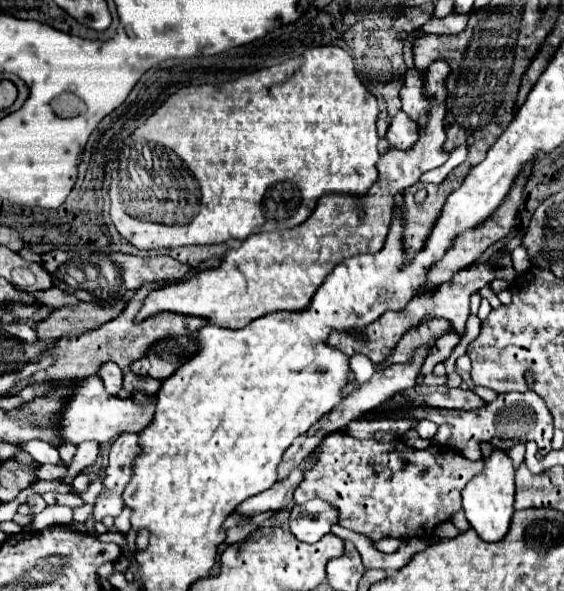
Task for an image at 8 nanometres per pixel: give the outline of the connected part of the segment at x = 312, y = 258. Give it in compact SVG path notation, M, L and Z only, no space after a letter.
M436 59L432 65L428 65L428 69L418 71L418 67L410 67L404 75L404 83L400 89L400 101L402 101L402 111L410 117L416 119L416 123L420 123L420 139L408 149L408 151L400 151L396 147L388 147L384 155L380 155L378 161L378 179L376 183L370 187L370 191L362 197L338 197L338 195L326 195L318 201L316 209L312 211L312 215L292 227L292 229L284 229L284 231L270 231L270 233L260 233L260 235L250 235L238 249L230 249L224 255L224 261L220 263L220 267L216 269L208 269L196 275L190 275L188 279L184 279L182 283L176 285L168 285L162 289L152 291L146 299L144 305L138 313L138 321L156 315L160 311L174 311L174 313L184 313L184 315L202 315L208 317L210 323L220 325L220 327L232 327L232 329L240 329L244 325L248 325L250 321L272 313L272 311L300 311L304 309L310 299L312 293L320 287L320 283L326 279L326 275L346 257L354 257L358 253L378 253L384 245L384 239L388 235L390 229L390 221L392 221L392 213L394 213L394 195L404 191L406 187L414 185L422 173L440 167L446 161L446 151L442 149L444 145L444 115L446 115L446 79L452 73L452 67L448 65L448 61L444 59Z

